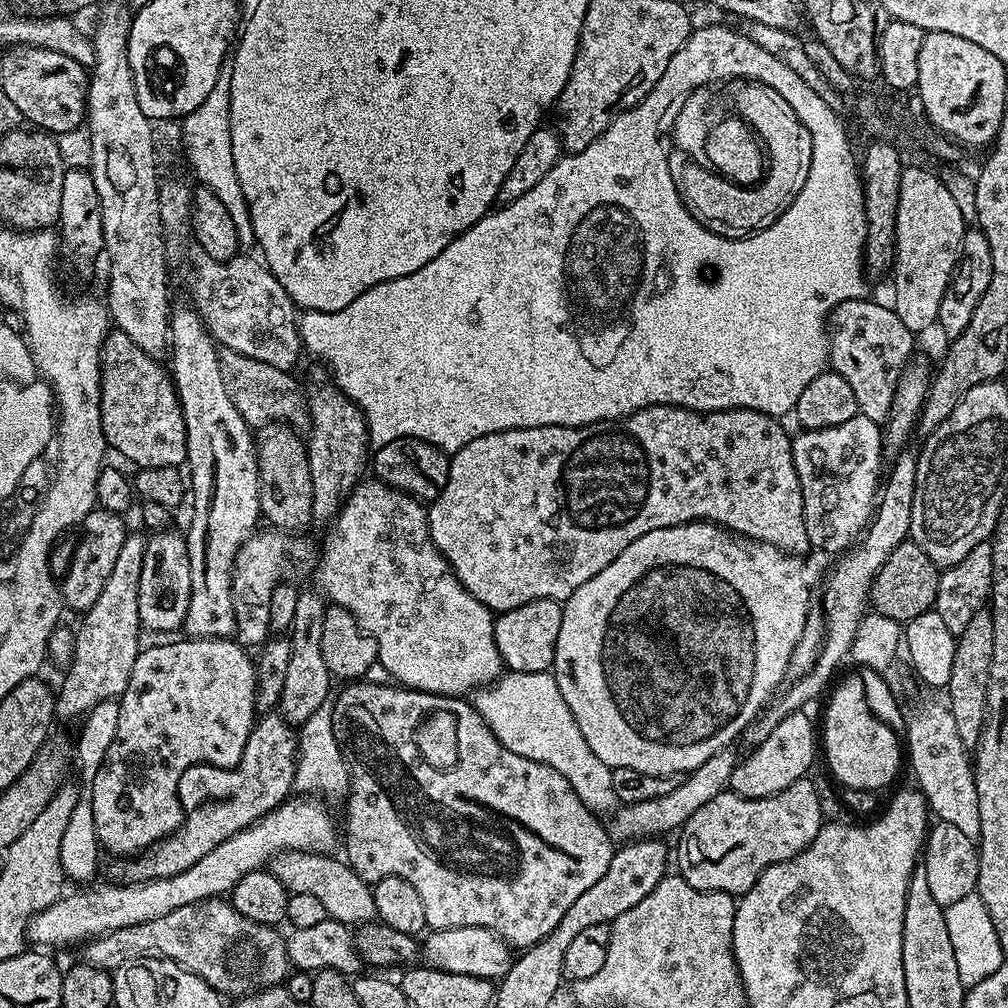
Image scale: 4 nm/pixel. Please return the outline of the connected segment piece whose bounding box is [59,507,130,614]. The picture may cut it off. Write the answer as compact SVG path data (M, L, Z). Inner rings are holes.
M97 507L88 515L82 525L84 537L68 564L68 573L64 580L59 581L60 595L63 603L68 604L77 614L83 614L88 608L98 602L98 594L102 594L102 586L106 586L106 578L110 578L110 572L114 570L114 562L122 551L122 542L130 535L130 528L124 525L125 517L119 512L107 512L102 507Z

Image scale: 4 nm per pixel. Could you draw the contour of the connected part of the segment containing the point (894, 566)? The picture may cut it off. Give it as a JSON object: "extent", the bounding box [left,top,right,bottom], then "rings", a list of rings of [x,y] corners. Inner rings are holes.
{"extent":[871,538,941,622],"rings":[[[911,538],[904,540],[882,562],[882,570],[872,583],[871,607],[886,618],[894,618],[901,622],[910,621],[926,611],[934,608],[938,594],[938,582],[941,569]]]}

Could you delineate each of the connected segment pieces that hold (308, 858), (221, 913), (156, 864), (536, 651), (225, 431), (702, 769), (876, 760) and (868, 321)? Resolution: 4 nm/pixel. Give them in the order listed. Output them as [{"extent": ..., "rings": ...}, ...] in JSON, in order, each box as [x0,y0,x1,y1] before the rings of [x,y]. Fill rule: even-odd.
[{"extent":[270,850,377,926],"rings":[[[290,850],[289,852],[279,852],[277,856],[272,857],[270,870],[274,874],[274,878],[278,878],[278,882],[282,882],[282,886],[288,893],[314,894],[314,898],[318,898],[318,902],[322,902],[322,906],[326,906],[331,919],[349,926],[364,925],[377,919],[372,885],[367,884],[343,859],[335,860],[332,854]]]},{"extent":[83,898,290,998],"rings":[[[213,898],[199,900],[190,906],[178,906],[178,910],[170,910],[170,914],[162,914],[162,918],[150,918],[150,922],[138,922],[138,926],[122,926],[122,930],[107,932],[87,941],[83,945],[83,963],[99,968],[115,970],[132,960],[142,958],[158,958],[159,960],[172,960],[180,964],[188,972],[198,974],[220,993],[221,997],[239,998],[249,996],[266,988],[283,985],[290,975],[288,963],[288,945],[285,937],[280,937],[279,927],[254,922],[254,918],[246,918],[246,914],[238,914],[238,910],[227,899]]]},{"extent":[112,714,298,884],"rings":[[[264,714],[257,719],[250,738],[246,738],[246,750],[242,750],[240,762],[232,768],[219,768],[213,764],[192,764],[182,774],[178,782],[180,804],[184,807],[184,821],[178,831],[159,840],[151,848],[133,855],[131,858],[120,858],[113,866],[112,872],[117,881],[134,884],[145,880],[161,880],[174,874],[182,874],[182,870],[190,870],[198,858],[206,858],[214,846],[222,846],[226,838],[234,838],[242,829],[260,820],[268,812],[283,804],[293,795],[296,782],[296,758],[298,755],[298,732],[280,714]]]},{"extent":[494,600,562,672],"rings":[[[535,600],[526,602],[509,612],[501,612],[495,617],[496,625],[494,626],[494,642],[498,646],[498,654],[504,660],[504,667],[510,672],[547,672],[551,669],[554,658],[556,657],[556,647],[558,646],[558,629],[562,627],[562,604],[558,600]]]},{"extent":[170,307,262,638],"rings":[[[195,307],[171,313],[171,360],[170,375],[186,426],[190,504],[192,500],[192,521],[184,536],[190,554],[190,606],[182,628],[192,638],[232,638],[237,635],[232,569],[236,567],[238,550],[262,520],[256,441],[253,429],[238,414],[238,406],[234,406],[230,390],[226,390],[218,345]]]},{"extent":[610,747,738,842],"rings":[[[726,747],[718,754],[706,758],[706,762],[702,762],[702,766],[698,766],[693,772],[687,773],[680,784],[674,786],[674,790],[670,790],[670,794],[662,794],[658,798],[648,798],[642,802],[617,807],[611,817],[612,824],[610,823],[613,837],[617,841],[626,842],[633,837],[632,832],[638,832],[634,834],[644,838],[656,838],[662,834],[659,832],[675,833],[683,828],[690,814],[696,813],[701,806],[706,806],[706,802],[710,802],[710,798],[714,798],[728,788],[728,779],[738,763],[738,756],[735,756],[732,751],[731,747]]]},{"extent":[822,674,902,793],"rings":[[[852,674],[845,680],[837,679],[834,687],[827,693],[828,705],[824,708],[824,740],[822,736],[822,756],[828,759],[828,768],[834,779],[844,788],[854,790],[870,790],[879,793],[900,772],[900,756],[902,760],[902,740],[894,730],[870,710],[866,702],[865,687],[858,674]]]},{"extent":[827,298,914,425],"rings":[[[861,298],[847,300],[827,316],[828,359],[831,371],[842,374],[858,398],[860,415],[870,422],[884,425],[888,421],[890,406],[894,406],[894,390],[902,370],[913,359],[914,333],[906,330],[895,307],[879,304],[876,300]]]}]

